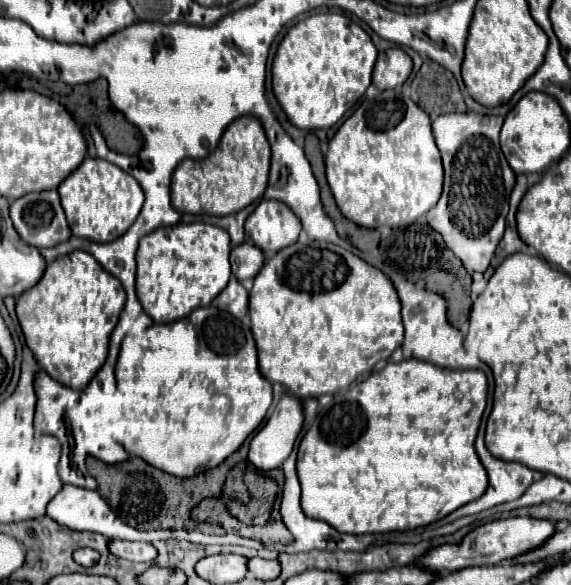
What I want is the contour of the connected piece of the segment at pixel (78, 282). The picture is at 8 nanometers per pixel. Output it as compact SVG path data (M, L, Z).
M75 251L49 263L39 285L17 297L17 319L39 367L69 389L85 389L107 359L109 337L125 301L117 277L97 265L89 253Z

